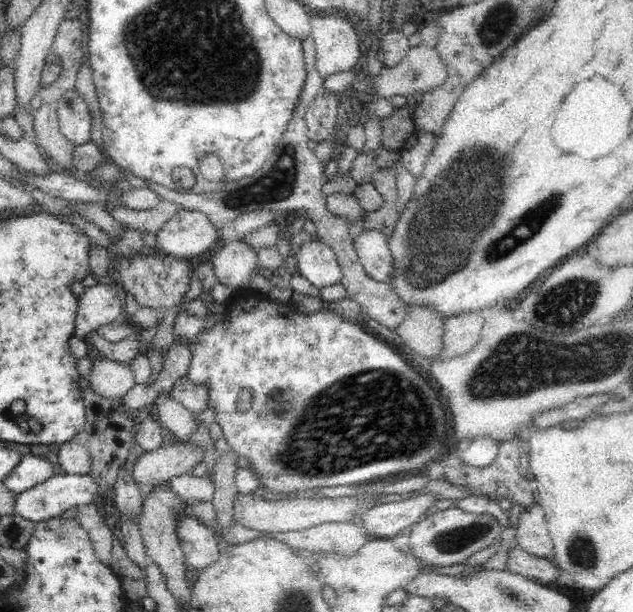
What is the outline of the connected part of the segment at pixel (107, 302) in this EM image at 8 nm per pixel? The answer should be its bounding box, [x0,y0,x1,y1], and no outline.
[73,283,122,339]

